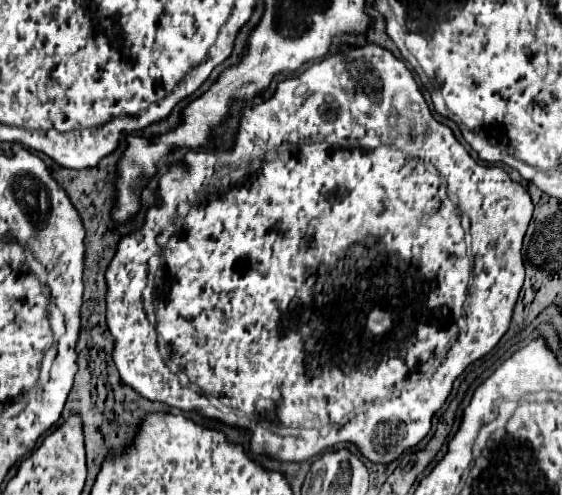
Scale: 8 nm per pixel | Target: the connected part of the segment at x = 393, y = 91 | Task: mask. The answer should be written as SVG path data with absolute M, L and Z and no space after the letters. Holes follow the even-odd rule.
M341 45L341 47L339 47L339 49L337 49L337 53L335 53L335 55L331 55L331 57L327 57L327 59L323 59L323 61L319 61L319 63L315 63L315 67L313 67L313 65L311 65L311 67L309 67L309 69L307 69L307 71L303 71L303 73L301 73L301 75L299 75L299 77L291 77L291 79L285 79L285 81L281 81L281 83L279 83L279 87L277 87L277 91L275 91L275 97L271 97L271 99L269 99L269 101L267 101L267 103L261 103L261 105L257 105L257 107L245 107L245 109L243 109L243 119L241 119L241 129L239 129L239 137L237 137L237 149L235 149L235 151L233 151L233 153L225 153L225 151L221 151L221 153L195 153L195 151L189 151L189 153L187 153L187 157L185 157L185 165L187 165L187 167L181 167L181 165L171 165L171 167L169 167L169 171L167 171L167 173L165 173L165 175L163 175L163 177L161 177L161 181L159 181L159 193L157 193L157 197L159 197L159 203L157 203L157 205L155 205L155 207L151 207L151 209L149 209L149 211L147 211L147 219L145 219L145 225L143 225L143 229L139 229L139 231L133 231L133 233L131 233L131 235L125 235L125 237L123 237L123 239L121 239L121 241L119 241L119 247L117 247L117 255L115 255L115 257L113 257L113 261L111 261L111 263L109 263L109 269L107 269L107 273L105 273L105 277L107 277L107 285L109 285L109 291L107 291L107 325L109 325L109 331L111 331L111 333L113 333L113 337L115 337L115 351L113 351L113 359L115 359L115 365L117 365L117 369L119 369L119 373L121 373L121 379L123 379L123 383L127 383L127 385L131 385L131 387L133 387L133 389L135 389L135 391L137 391L137 393L139 393L139 395L143 395L143 397L145 397L145 399L149 399L149 401L161 401L161 403L167 403L167 405L173 405L173 407L179 407L179 409L185 409L185 411L189 411L189 409L197 409L197 411L199 411L199 413L203 413L203 415L207 415L207 417L215 417L215 419L221 419L221 421L225 421L225 423L229 423L229 425L233 425L233 423L239 423L239 425L253 425L253 427L247 427L247 429L251 429L251 431L253 431L253 439L251 439L251 451L253 451L253 453L265 453L265 455L271 455L271 457L277 457L277 459L281 459L281 461L307 461L307 459L311 459L311 457L315 457L315 455L319 455L319 453L321 453L321 451L323 451L323 449L327 449L327 447L333 447L333 445L337 445L337 443L343 443L343 441L351 441L351 443L355 443L355 445L357 445L357 447L359 447L359 451L361 451L361 453L363 453L363 455L365 455L365 457L367 457L367 459L369 459L369 461L373 461L373 463L389 463L389 461L393 461L393 459L397 459L397 457L399 457L399 455L401 455L401 453L403 453L403 451L405 451L405 449L407 449L407 447L413 447L413 445L417 445L417 443L419 443L419 441L421 441L421 439L423 439L423 437L425 437L425 435L427 435L427 431L429 431L429 429L431 429L431 417L433 417L433 415L435 415L435 413L437 413L437 411L439 411L439 409L441 409L441 405L443 405L443 403L445 403L445 399L447 399L447 395L449 395L449 391L451 391L451 385L453 385L453 381L455 381L455 377L457 377L457 375L461 375L461 373L463 373L463 371L465 371L465 367L467 367L467 365L469 365L469 363L473 363L473 361L475 361L475 359L479 359L479 357L483 357L483 355L485 355L485 353L489 353L489 351L491 351L491 349L493 349L493 347L495 347L495 345L497 345L497 343L499 343L499 339L501 339L501 337L503 337L503 335L505 335L505 331L507 331L507 329L509 329L509 321L511 321L511 313L513 313L513 305L515 305L515 301L517 301L517 295L519 295L519 291L521 291L521 285L523 285L523 277L525 277L525 267L523 267L523 259L521 259L521 243L523 243L523 235L525 235L525 231L527 231L527 225L529 225L529 221L531 221L531 213L533 213L533 203L531 203L531 197L529 197L529 193L527 193L527 189L525 189L525 187L523 187L523 185L521 185L521 183L515 183L515 181L511 181L511 177L509 177L509 175L507 175L507 171L505 171L505 169L503 169L503 167L497 167L497 165L481 165L481 163L479 163L479 161L475 161L475 159L473 159L473 157L471 157L471 153L469 153L469 151L465 151L465 147L463 147L463 145L461 145L461 143L459 143L459 141L457 141L457 137L455 137L455 133L453 133L453 131L451 131L451 127L447 127L447 125L443 125L443 123L441 123L441 121L437 121L437 119L435 119L435 117L433 117L433 113L431 113L431 109L429 109L429 105L427 105L427 101L425 101L425 99L423 99L423 95L421 95L421 91L419 91L419 85L417 85L417 83L415 83L415 79L413 79L413 75L411 75L411 71L409 71L409 69L407 69L407 67L405 67L405 63L403 63L403 61L399 61L399 59L397 59L397 57L395 57L395 55L393 55L393 53L391 53L391 51L387 51L387 49L383 49L383 47L379 47L379 45L365 45L365 47L349 47L349 45ZM335 107L345 107L345 109L351 109L351 115L353 115L353 117L351 117L351 119L349 119L349 117L345 117L345 119L343 119L343 115L341 115L341 119L339 119L339 117L337 117L337 119L335 119L335 115L333 115L333 111L335 111ZM339 121L341 121L341 125L343 125L343 121L345 121L345 125L353 125L353 131L363 131L363 137L365 137L365 135L367 135L367 133L369 133L369 131L375 131L375 133L377 133L377 135L375 135L375 133L369 133L369 135L367 135L367 139L363 139L363 141L357 141L357 143L355 143L355 145L351 145L351 147L345 147L345 127L335 127L335 125L339 125ZM241 149L247 149L247 161L245 161L245 163L241 163L241 159L245 159L245 157L241 157ZM231 163L237 163L237 165L235 165L235 167L231 167L231 169L229 169L229 171L227 171L227 173L225 173L225 177L223 177L223 179L221 179L221 185L217 185L217 187L215 187L215 185L209 185L209 187L207 187L207 191L203 191L203 190L204 190L204 189L205 189L205 183L211 183L211 182L212 182L212 181L213 181L213 178L214 178L214 177L215 177L215 175L217 175L217 174L216 174L216 172L219 172L219 170L216 170L216 169L220 169L220 170L225 170L225 165L231 165ZM445 181L447 181L447 185L449 185L449 189L451 189L451 191L453 191L453 193L455 193L455 195L457 195L457 199L453 199L453 197L449 197L449 189L445 189ZM179 201L187 201L187 203L189 203L189 205L193 205L193 207L191 207L191 211L189 211L189 215L187 215L187 217L185 217L185 219L181 219L181 217L179 217L179 219L177 219L177 205L179 205ZM175 219L177 219L177 227L181 227L181 229L183 229L183 231L185 231L185 237L183 237L183 239L173 239L173 241L169 241L169 247L167 247L167 249L163 249L163 251L165 251L165 265L167 265L167 273L169 273L169 275L171 275L171 277L167 277L167 281L169 281L169 287L167 287L167 293L165 293L165 297L161 297L161 299L163 299L163 301L165 301L165 307L163 307L163 309L161 309L161 307L159 307L159 309L157 309L157 329L155 329L155 325L153 325L153 323L151 323L151 321L149 321L149 319L147 319L147 313L145 313L145 307L143 307L143 289L145 289L145 287L147 287L147 281L149 281L149 265L147 265L147 261L149 261L149 257L153 257L153 255L159 255L159 253L161 253L161 245L159 245L159 243L157 243L157 235L161 235L161 231L163 231L163 229L165 229L165 227L167 227L167 225L171 225L171 223L175 223ZM467 283L468 283L468 284L473 284L473 285L471 285L471 287L469 287L469 307L467 307L467 311L465 311L465 321L467 321L467 327L465 327L465 329L463 329L463 331L461 331L461 333L459 333L459 337L457 337L457 343L453 343L453 347L451 347L451 349L449 349L449 351L447 351L447 343L449 343L449 339L451 339L451 337L453 337L453 333L455 333L455 331L457 331L457 319L459 319L459 317L461 317L461 313L463 313L463 301L465 301L465 295L467 295ZM371 309L381 309L381 311L385 311L385 313L387 313L387 315L389 315L389 319L391 319L391 327L389 327L389 329L387 329L387 331L385 331L385 333L383 333L383 335L373 335L373 333L371 333L371 331L369 331L369 329L367 329L367 315L369 315L369 313L371 313ZM157 331L159 331L159 335L161 335L161 337L163 337L163 339L165 339L165 343L167 343L167 345L169 345L169 347L171 347L171 351L173 351L173 361L175 361L175 363L177 363L177 365L181 365L181 367L183 367L183 369L185 369L185 373L187 373L187 377L189 377L189 381L191 381L191 383L193 383L193 385L197 385L197 387L199 387L199 389L201 389L201 391L193 391L193 389L191 389L191 387L189 387L189 385L185 385L185 387L181 387L181 381L179 381L179 377L177 377L177 373L171 373L171 371L169 371L169 367L167 367L167 365L165 365L165 363L163 363L163 357L161 357L161 353L159 353L159 345L157 345ZM209 395L213 395L213 397L219 397L219 401L221 401L221 403L223 403L223 405L229 405L229 409L239 409L239 411L241 411L241 413L213 413L213 405L211 405L211 401L209 401Z

